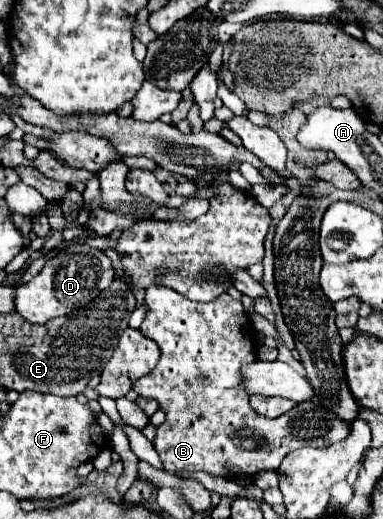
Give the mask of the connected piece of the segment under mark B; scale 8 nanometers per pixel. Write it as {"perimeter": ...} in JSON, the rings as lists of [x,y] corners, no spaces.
{"perimeter":[[[148,287],[146,289],[146,319],[140,325],[142,335],[156,341],[160,347],[158,365],[134,383],[138,397],[148,397],[158,401],[160,409],[166,413],[166,421],[156,429],[154,449],[158,451],[164,469],[170,473],[196,473],[206,471],[210,475],[228,477],[252,477],[258,471],[276,471],[282,459],[300,447],[326,447],[348,437],[350,427],[340,421],[334,413],[314,405],[314,401],[304,401],[302,411],[292,411],[292,415],[280,415],[268,419],[262,415],[252,415],[246,391],[240,379],[240,367],[256,361],[254,331],[250,319],[244,313],[240,301],[234,301],[228,293],[210,303],[196,303],[168,287]]]}

